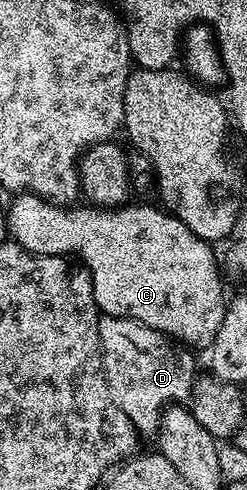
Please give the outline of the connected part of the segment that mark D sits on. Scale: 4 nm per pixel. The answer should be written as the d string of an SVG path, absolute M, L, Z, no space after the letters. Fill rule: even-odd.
M102 314L98 317L98 329L102 369L112 398L118 403L120 410L128 414L138 433L143 437L153 437L161 429L167 409L191 399L196 379L194 360L189 356L191 353L179 350L169 336L144 326L139 320Z

